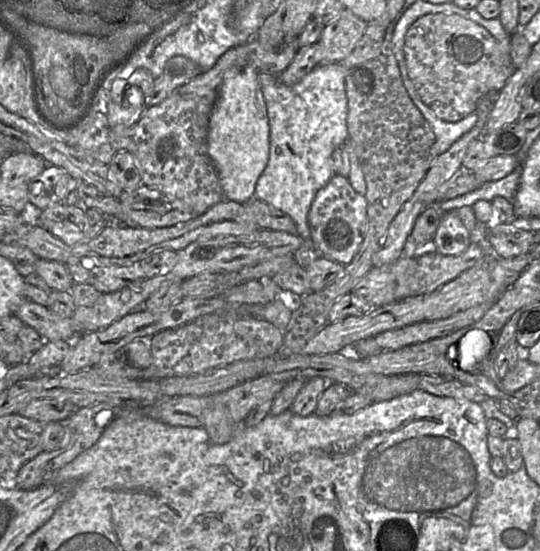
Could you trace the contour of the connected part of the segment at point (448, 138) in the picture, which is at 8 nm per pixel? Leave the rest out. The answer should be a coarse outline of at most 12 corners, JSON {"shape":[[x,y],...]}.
{"shape":[[425,104],[417,108],[435,135],[438,155],[470,131],[474,112],[457,122],[438,118]]}

